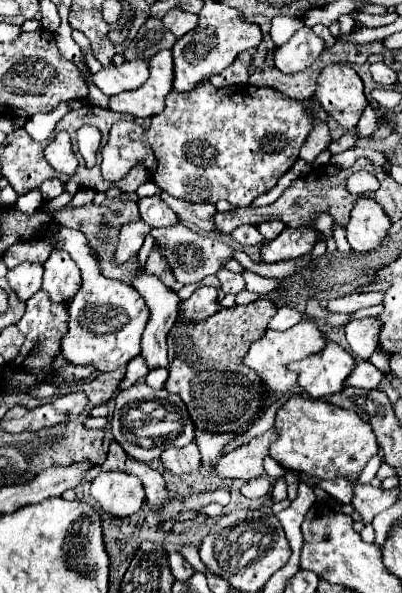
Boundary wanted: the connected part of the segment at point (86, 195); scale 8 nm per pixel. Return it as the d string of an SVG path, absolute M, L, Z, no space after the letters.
M79 189L79 191L73 195L69 207L81 207L81 205L85 205L87 201L93 201L93 197L95 197L95 191L93 191L93 189Z

